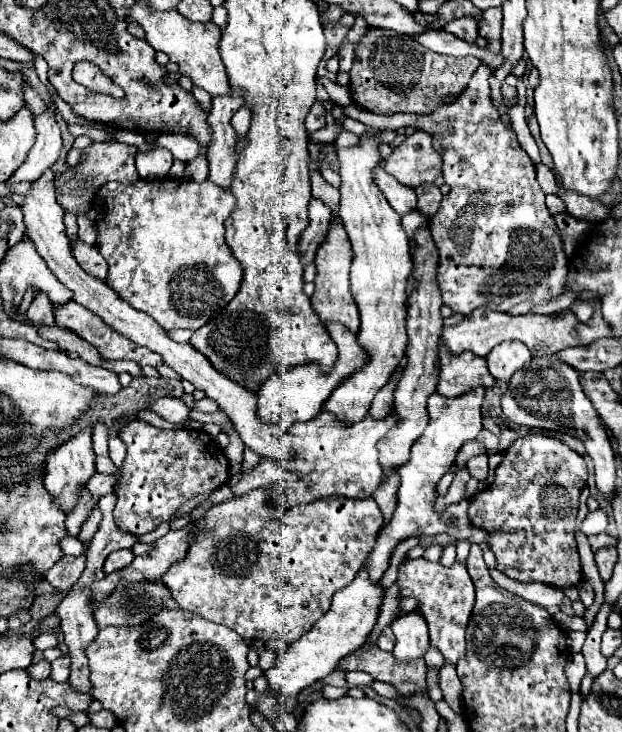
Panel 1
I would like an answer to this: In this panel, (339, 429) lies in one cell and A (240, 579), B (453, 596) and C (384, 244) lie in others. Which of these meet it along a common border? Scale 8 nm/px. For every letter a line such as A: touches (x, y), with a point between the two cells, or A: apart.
A: touches (317, 498)
B: apart
C: touches (343, 420)

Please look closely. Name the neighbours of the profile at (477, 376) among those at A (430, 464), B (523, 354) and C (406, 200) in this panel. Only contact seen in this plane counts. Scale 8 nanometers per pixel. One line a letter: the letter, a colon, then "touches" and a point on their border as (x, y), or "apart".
A: touches (459, 396)
B: touches (488, 369)
C: apart

